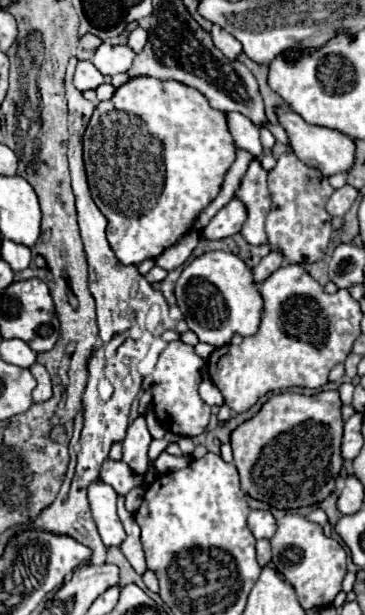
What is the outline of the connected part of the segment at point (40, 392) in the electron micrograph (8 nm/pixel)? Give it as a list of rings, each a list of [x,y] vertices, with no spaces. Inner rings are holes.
[[[33,364],[29,370],[31,370],[31,374],[37,380],[37,388],[33,390],[33,402],[45,402],[45,400],[49,400],[51,398],[51,378],[49,378],[45,366]]]

